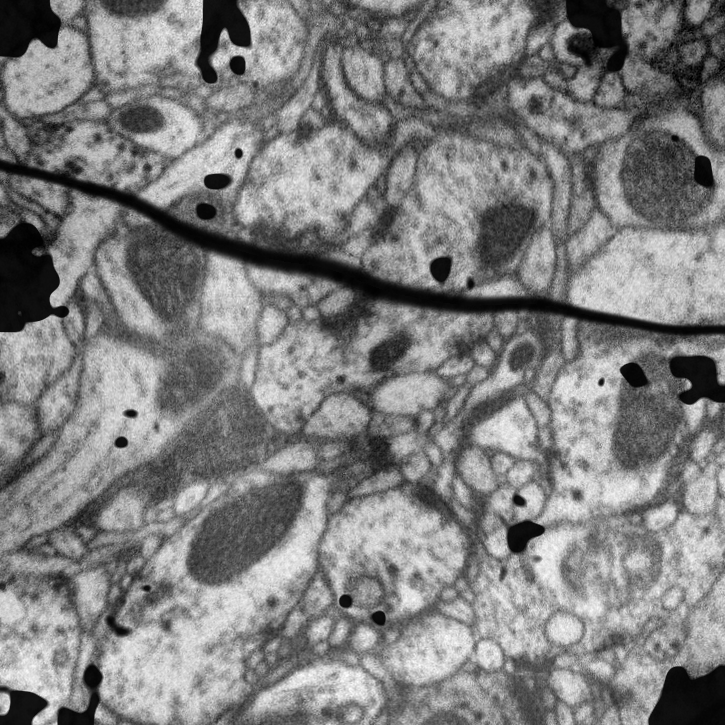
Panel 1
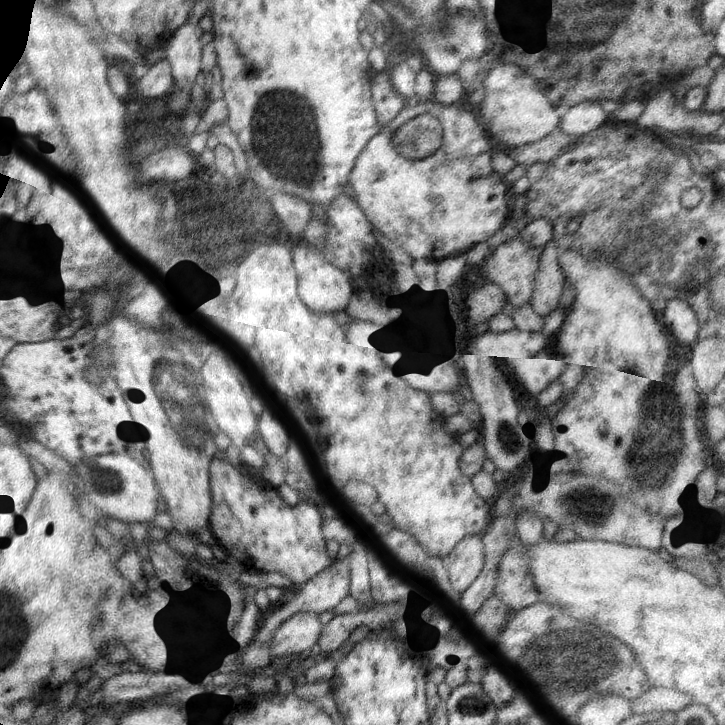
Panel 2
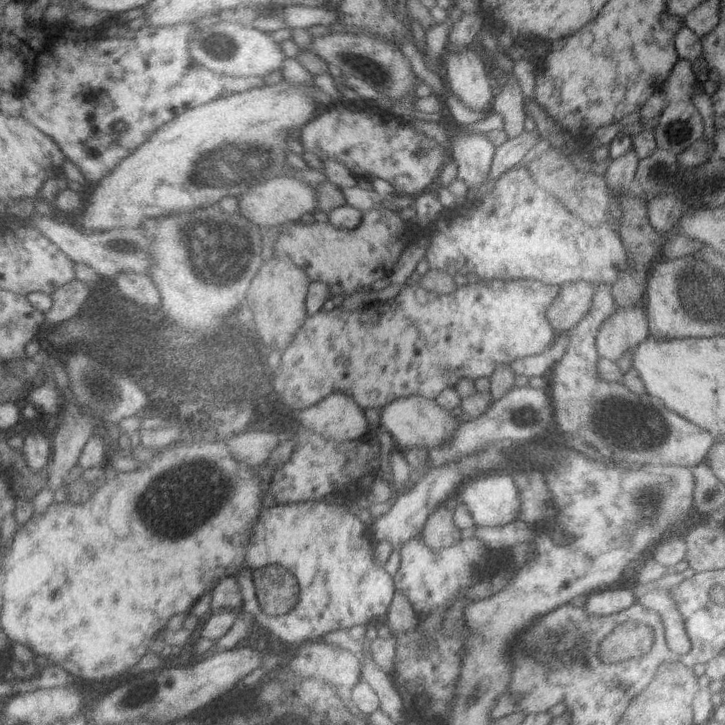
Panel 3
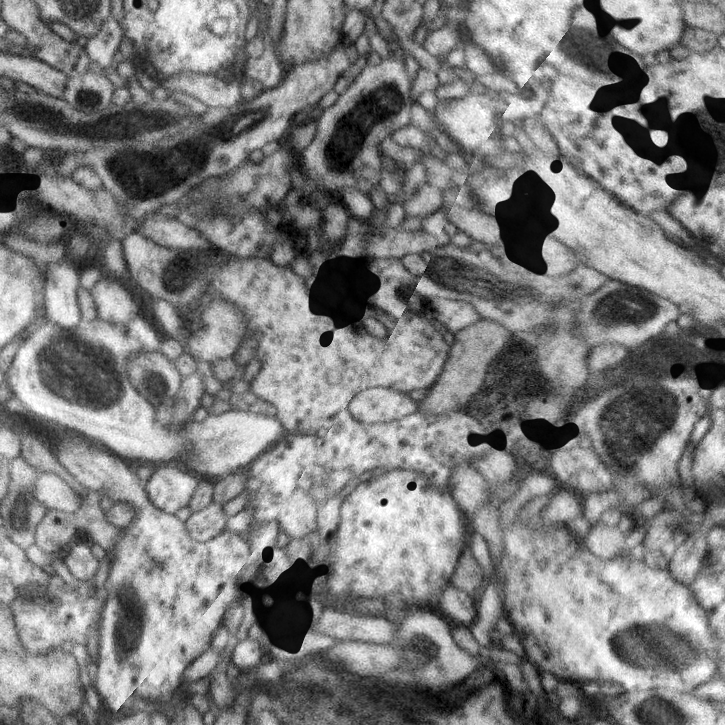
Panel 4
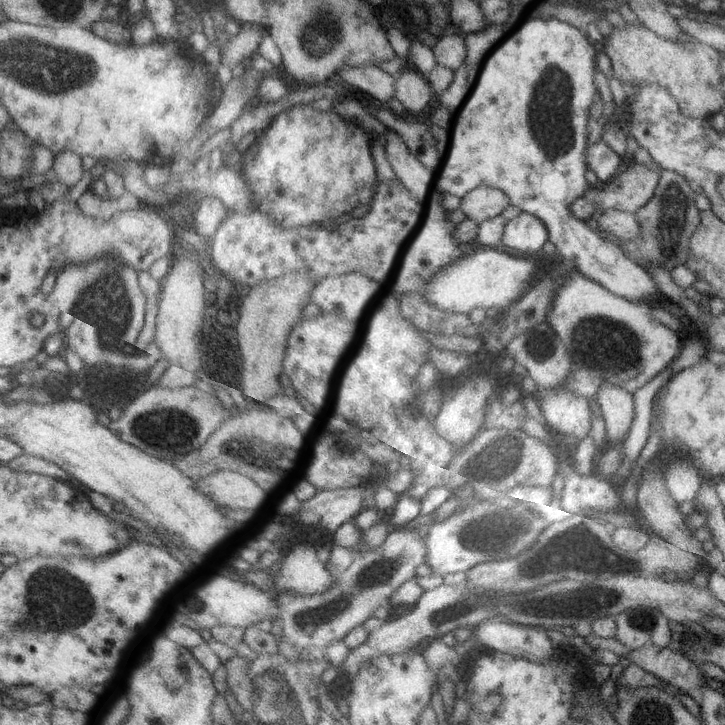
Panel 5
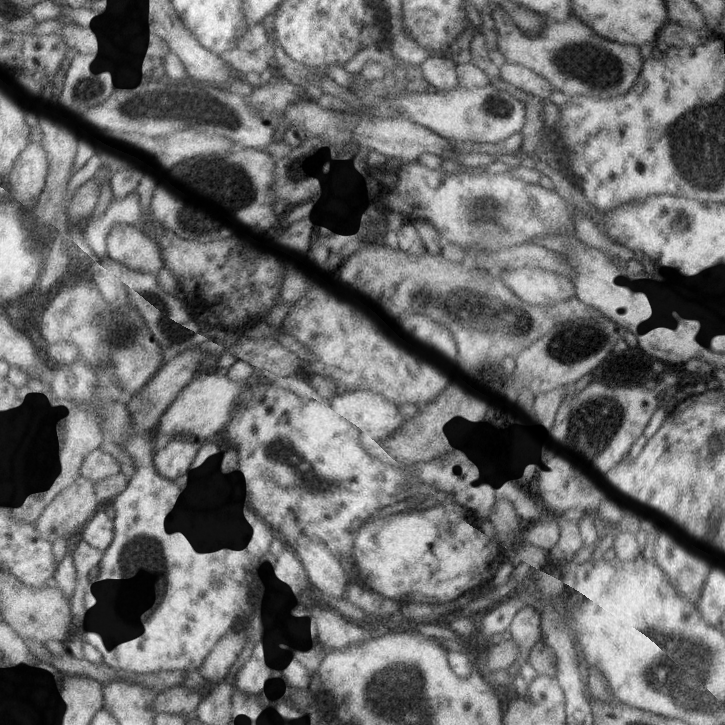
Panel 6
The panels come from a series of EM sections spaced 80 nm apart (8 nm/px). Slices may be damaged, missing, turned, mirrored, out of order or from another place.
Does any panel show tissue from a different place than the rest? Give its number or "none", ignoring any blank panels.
none

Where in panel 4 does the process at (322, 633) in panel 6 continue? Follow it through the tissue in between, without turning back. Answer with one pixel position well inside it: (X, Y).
(369, 629)

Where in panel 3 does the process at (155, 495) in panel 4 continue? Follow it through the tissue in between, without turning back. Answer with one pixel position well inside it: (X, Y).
(490, 496)

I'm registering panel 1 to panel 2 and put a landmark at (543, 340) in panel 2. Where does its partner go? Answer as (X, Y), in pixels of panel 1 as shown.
(548, 458)

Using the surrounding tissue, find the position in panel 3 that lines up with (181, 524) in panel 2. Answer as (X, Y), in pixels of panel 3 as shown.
(304, 77)

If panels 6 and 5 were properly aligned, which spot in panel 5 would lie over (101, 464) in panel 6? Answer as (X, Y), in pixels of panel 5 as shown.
(610, 223)

